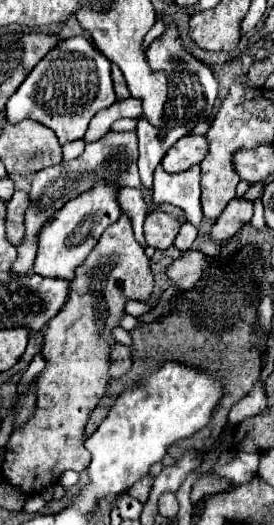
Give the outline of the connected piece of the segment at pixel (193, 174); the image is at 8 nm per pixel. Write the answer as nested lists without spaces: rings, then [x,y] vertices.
[[[162,164],[154,172],[152,204],[146,206],[146,214],[152,214],[156,206],[172,204],[184,210],[186,220],[194,224],[198,231],[203,214],[200,212],[200,168],[192,166],[182,174],[168,174]]]

